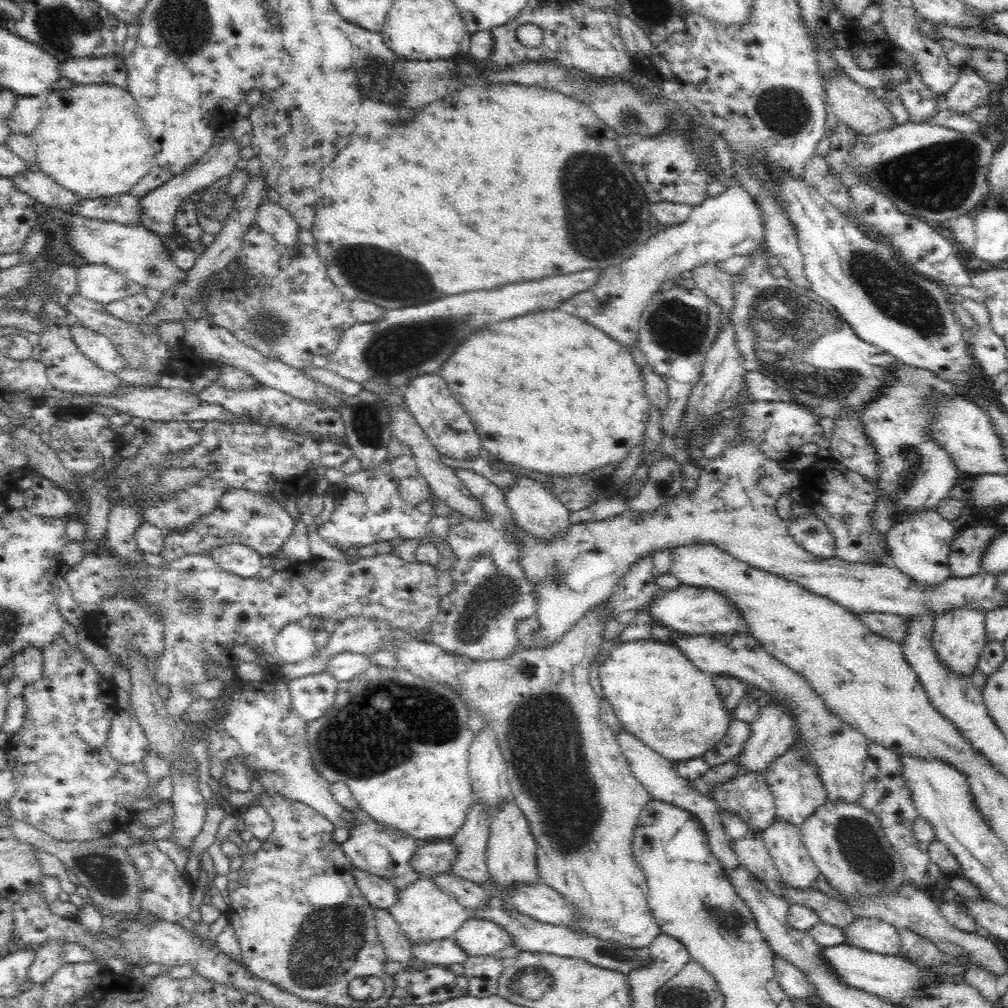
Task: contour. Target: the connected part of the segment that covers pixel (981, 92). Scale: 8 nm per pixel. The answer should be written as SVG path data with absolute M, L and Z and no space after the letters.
M965 66L960 72L958 82L945 94L943 107L953 114L970 117L975 109L987 106L988 83L970 67Z

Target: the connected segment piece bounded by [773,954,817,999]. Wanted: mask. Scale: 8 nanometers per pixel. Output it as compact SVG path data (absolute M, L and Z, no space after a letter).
M774 954L773 967L778 985L790 999L802 999L817 994L812 985L806 981L806 975L777 954Z

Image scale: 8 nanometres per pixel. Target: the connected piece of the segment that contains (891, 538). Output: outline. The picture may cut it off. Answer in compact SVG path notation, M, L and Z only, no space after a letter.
M938 511L898 516L896 526L888 534L889 563L898 568L913 584L921 588L936 588L953 577L949 556L954 541L954 526L942 518Z

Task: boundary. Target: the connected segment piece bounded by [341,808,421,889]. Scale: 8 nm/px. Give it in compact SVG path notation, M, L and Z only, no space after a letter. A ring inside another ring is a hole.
M360 808L353 811L355 819L353 827L349 828L348 839L341 844L344 856L353 866L361 868L370 874L386 879L386 882L396 889L408 886L412 880L421 876L410 867L410 856L421 845L416 839L406 837L400 831L392 827L385 827L370 819Z

